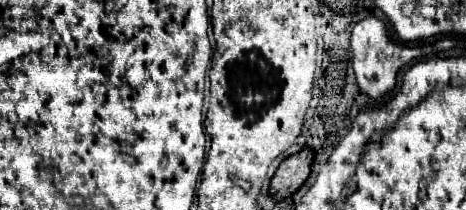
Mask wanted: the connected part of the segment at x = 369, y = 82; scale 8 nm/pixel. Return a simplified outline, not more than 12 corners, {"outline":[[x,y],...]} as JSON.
{"outline":[[360,20],[350,36],[362,94],[396,86],[418,46],[396,44],[382,20]]}

